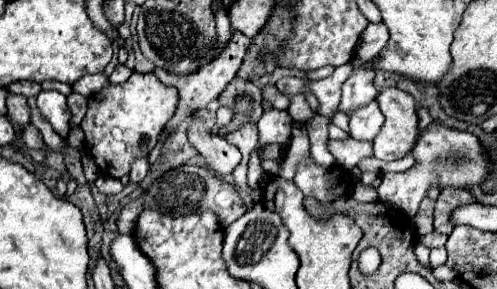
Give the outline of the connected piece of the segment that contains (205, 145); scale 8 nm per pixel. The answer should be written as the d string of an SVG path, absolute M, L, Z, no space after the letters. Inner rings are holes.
M194 118L188 126L190 144L208 160L208 166L218 174L230 174L242 160L236 146L228 144L224 138L214 134L202 120Z

